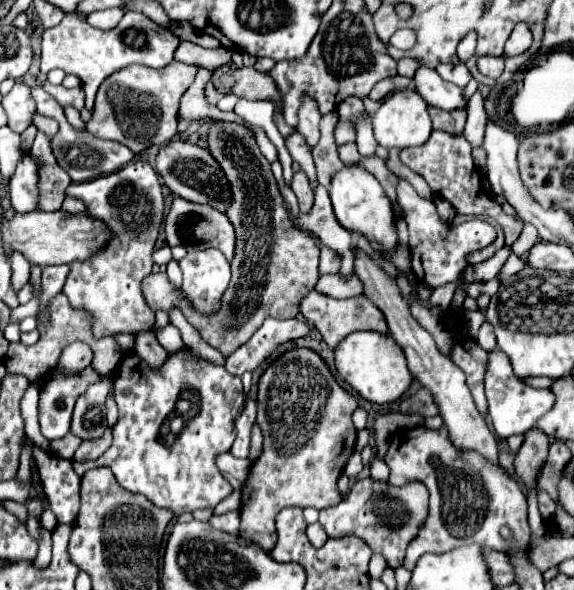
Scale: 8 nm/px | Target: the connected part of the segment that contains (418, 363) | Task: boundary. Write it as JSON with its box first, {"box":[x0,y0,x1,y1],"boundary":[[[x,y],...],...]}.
{"box":[354,248,498,460],"boundary":[[[356,248],[356,258],[354,258],[354,266],[356,266],[356,274],[360,276],[360,280],[364,282],[364,296],[368,296],[370,300],[376,300],[378,308],[382,308],[386,322],[388,322],[388,330],[394,336],[394,340],[402,346],[406,360],[408,360],[408,368],[414,374],[414,378],[426,386],[428,390],[432,390],[436,404],[440,408],[440,416],[444,418],[444,424],[450,432],[452,442],[458,448],[472,448],[476,452],[480,452],[482,456],[490,458],[490,460],[498,460],[498,448],[496,448],[496,438],[490,432],[490,428],[486,426],[484,416],[478,412],[472,394],[466,386],[466,376],[462,370],[456,368],[456,364],[452,364],[450,358],[446,358],[444,354],[440,354],[440,350],[436,348],[432,336],[412,318],[408,304],[404,302],[400,288],[396,286],[396,280],[388,278],[360,248]]]}

